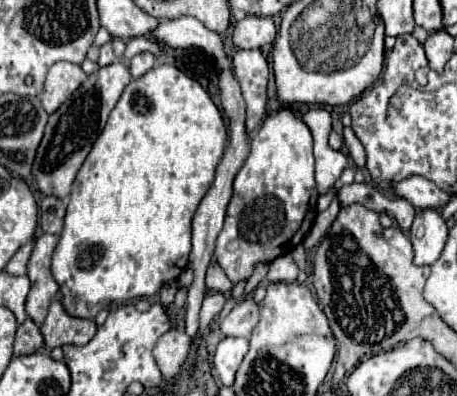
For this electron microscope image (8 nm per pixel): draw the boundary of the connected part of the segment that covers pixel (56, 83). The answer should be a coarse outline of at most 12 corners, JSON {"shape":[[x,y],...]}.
{"shape":[[57,62],[39,96],[53,114],[87,78],[81,66]]}

